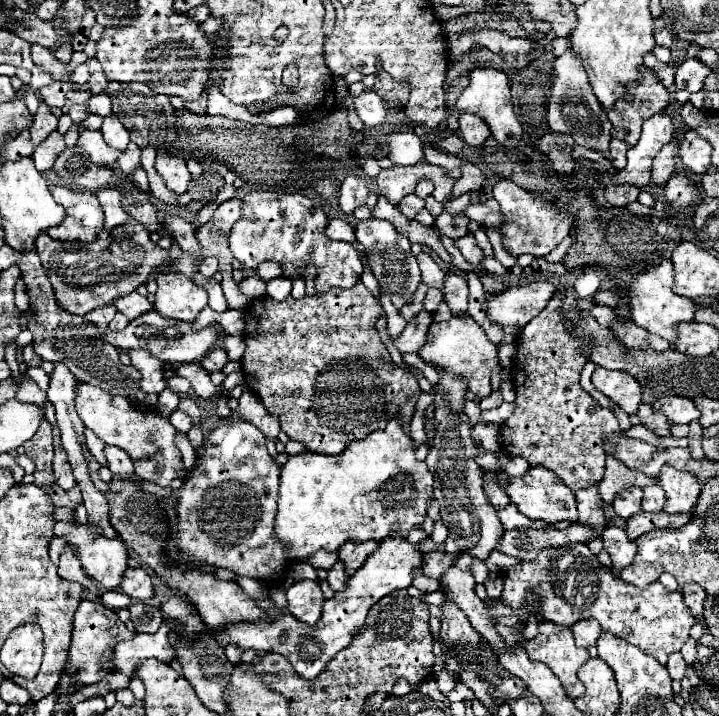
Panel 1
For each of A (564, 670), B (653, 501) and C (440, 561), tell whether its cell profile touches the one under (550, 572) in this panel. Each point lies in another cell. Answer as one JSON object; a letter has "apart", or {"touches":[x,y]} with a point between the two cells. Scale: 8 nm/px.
{"A":{"touches":[558,622]},"B":"apart","C":"apart"}

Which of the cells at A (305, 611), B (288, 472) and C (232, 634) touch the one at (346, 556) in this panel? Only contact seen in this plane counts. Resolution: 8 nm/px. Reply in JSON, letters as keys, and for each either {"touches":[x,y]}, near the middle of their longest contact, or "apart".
{"A":"apart","B":{"touches":[355,542]},"C":{"touches":[364,561]}}

